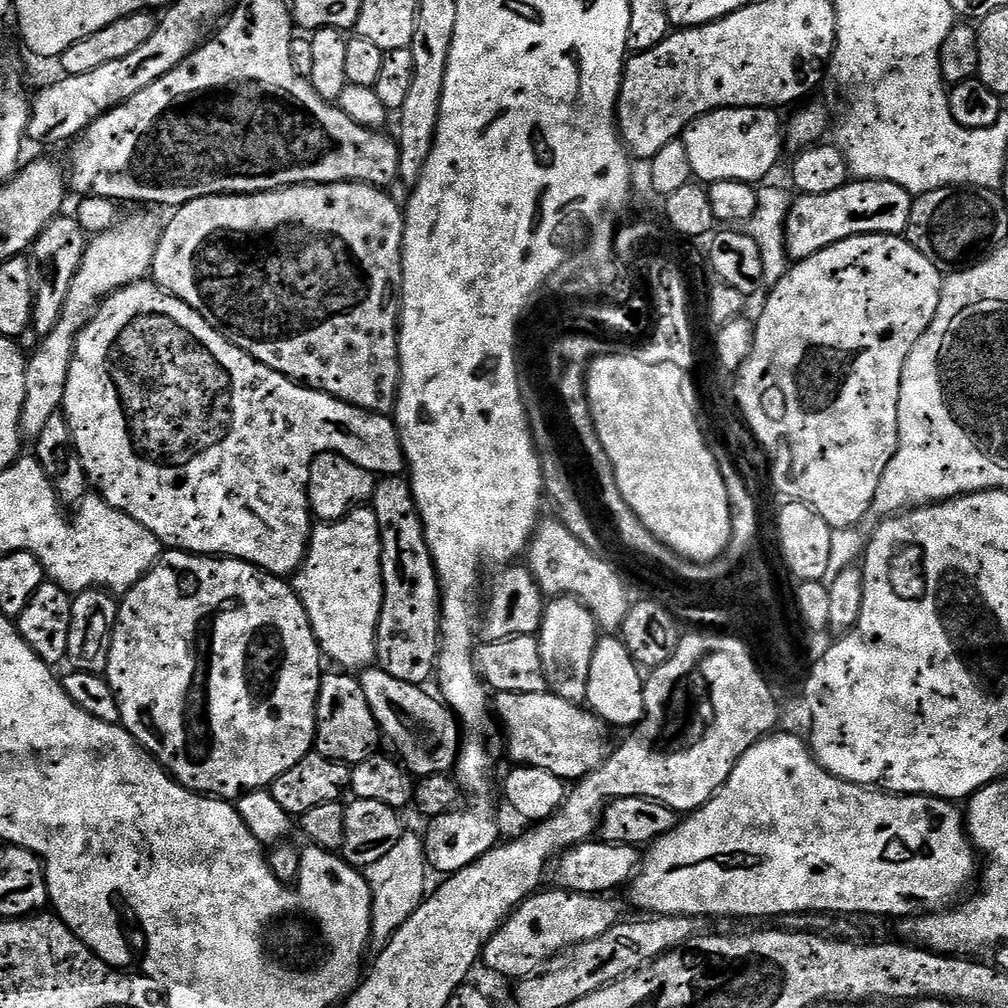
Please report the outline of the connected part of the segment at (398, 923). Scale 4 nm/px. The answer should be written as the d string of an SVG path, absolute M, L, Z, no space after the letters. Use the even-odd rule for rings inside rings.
M404 834L388 854L366 869L372 895L371 943L373 945L387 944L394 933L412 917L414 910L418 910L420 903L426 899L426 889L429 887L428 872L430 873L430 865L425 841L410 834Z

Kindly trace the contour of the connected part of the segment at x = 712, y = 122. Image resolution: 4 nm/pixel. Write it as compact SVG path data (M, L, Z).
M715 108L699 116L684 129L682 137L693 177L705 186L731 180L755 185L756 180L770 175L780 160L780 151L786 148L780 114L771 108Z

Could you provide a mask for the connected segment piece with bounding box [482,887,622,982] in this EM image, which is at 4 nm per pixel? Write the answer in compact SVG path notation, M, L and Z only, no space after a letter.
M553 887L552 892L544 891L537 891L523 900L485 942L482 964L490 971L509 976L512 982L519 982L525 976L535 976L547 969L559 952L567 953L621 923L620 908L612 898L600 894L587 896L581 892L565 892L557 887Z

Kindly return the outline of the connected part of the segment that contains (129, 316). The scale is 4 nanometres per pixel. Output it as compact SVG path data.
M145 278L137 284L119 288L110 296L105 296L99 308L92 315L86 327L76 335L76 349L70 364L70 374L66 382L66 394L62 405L62 415L68 420L72 431L72 442L82 458L91 487L107 502L122 510L134 522L146 526L160 539L161 545L172 550L194 552L201 556L244 560L256 564L271 576L288 578L304 562L308 552L308 541L312 539L314 517L308 507L308 483L310 466L314 458L323 452L337 452L350 458L362 470L380 478L399 476L405 471L404 443L400 440L400 430L391 415L383 412L367 412L353 404L342 402L317 388L309 388L288 376L270 370L262 362L234 346L202 314L195 312L186 302L172 296L151 279Z

